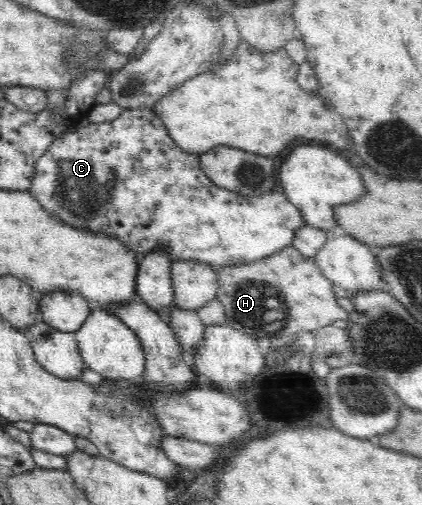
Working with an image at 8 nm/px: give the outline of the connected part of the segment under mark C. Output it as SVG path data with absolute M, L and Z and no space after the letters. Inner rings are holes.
M136 108L124 109L115 120L109 122L89 123L86 127L76 128L75 131L65 133L49 146L47 152L37 160L35 164L35 172L32 176L32 183L28 191L43 205L47 211L71 224L71 226L85 228L94 233L105 233L111 239L117 237L119 241L123 241L131 250L139 254L139 259L149 250L157 247L165 247L169 251L169 255L174 261L195 260L202 263L210 264L214 267L233 266L239 263L249 263L267 256L275 254L292 246L293 236L301 226L305 226L306 222L301 214L286 194L280 194L277 191L265 192L261 196L241 196L239 193L218 187L201 171L199 167L200 154L185 152L179 148L177 144L170 138L165 123L157 116L153 109Z

